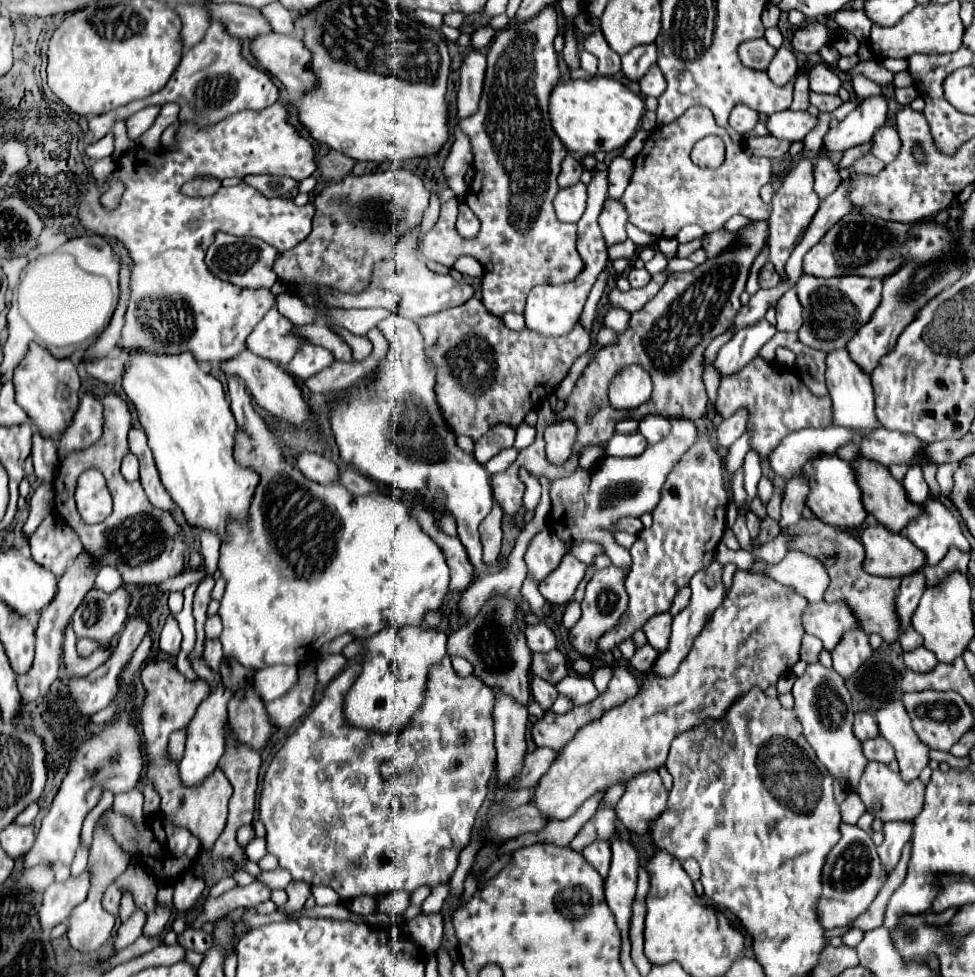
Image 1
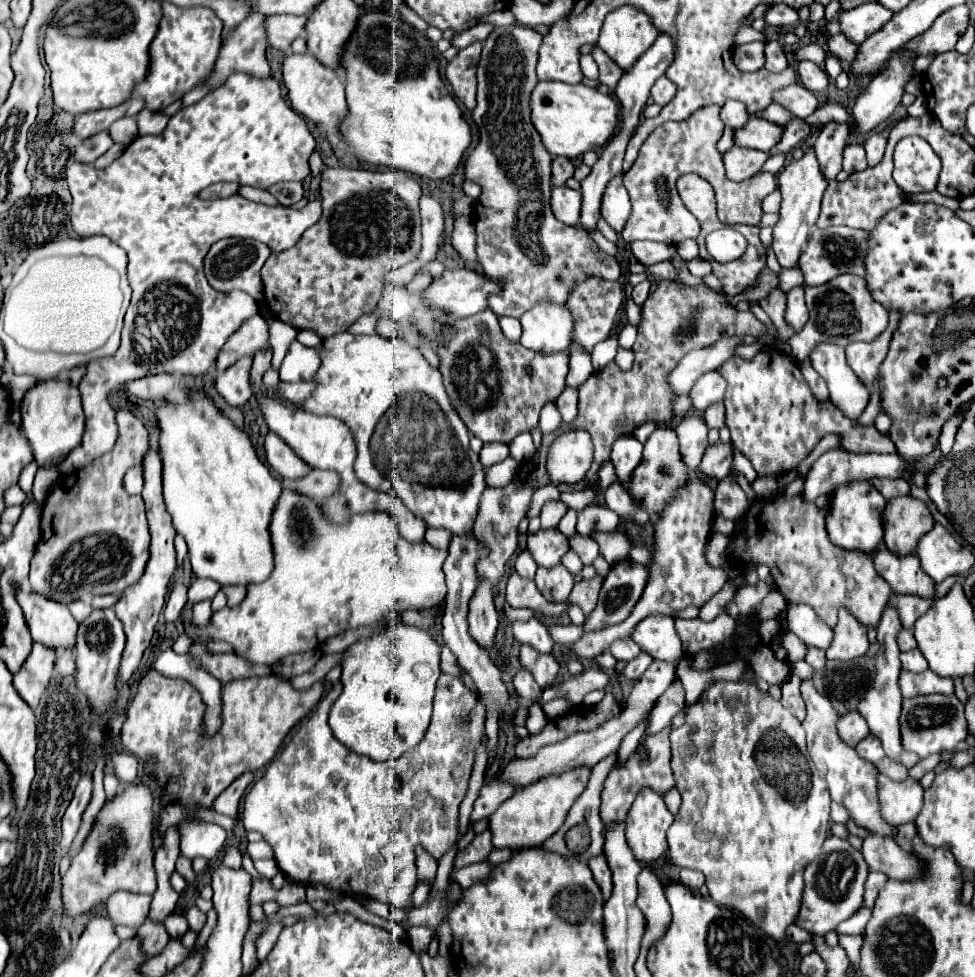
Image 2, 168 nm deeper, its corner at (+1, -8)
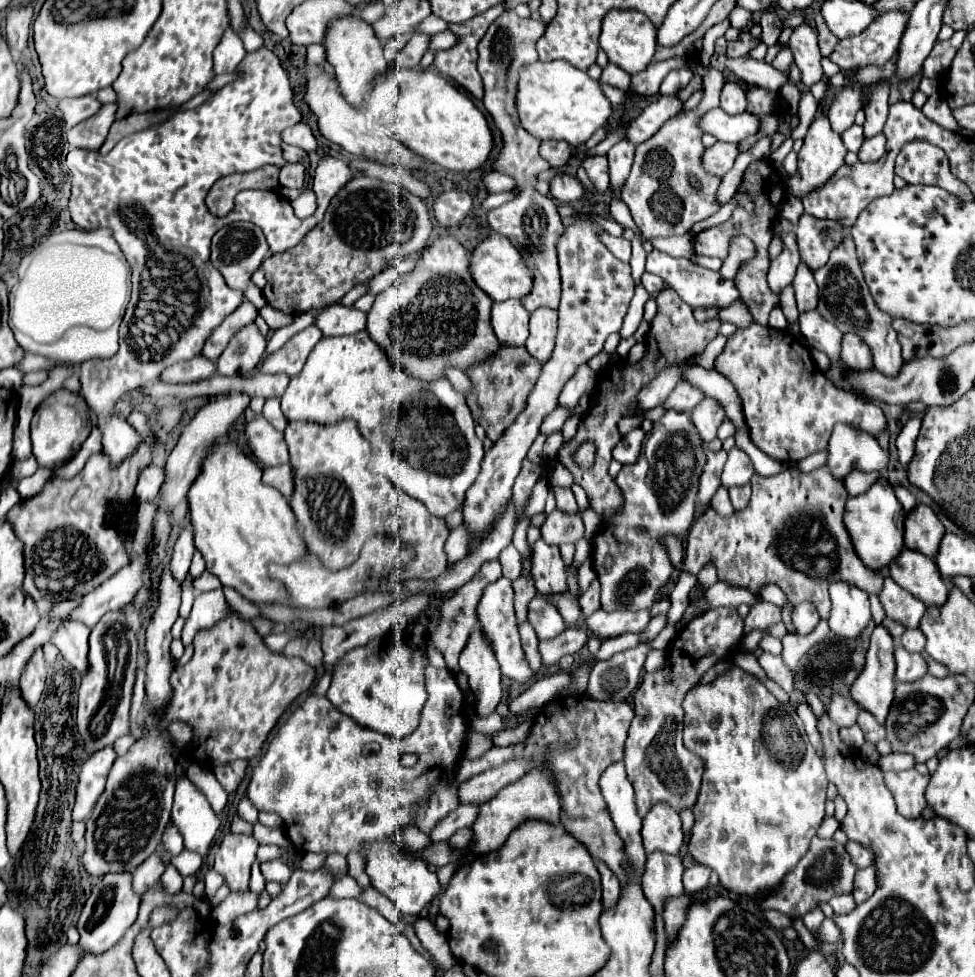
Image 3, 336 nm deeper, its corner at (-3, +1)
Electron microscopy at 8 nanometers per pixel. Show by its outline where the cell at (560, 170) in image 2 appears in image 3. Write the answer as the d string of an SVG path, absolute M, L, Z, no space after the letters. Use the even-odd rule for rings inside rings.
M544 140L540 146L540 154L544 160L550 162L552 168L562 168L568 164L568 160L572 158L572 150L568 146L568 142L552 142L552 140Z

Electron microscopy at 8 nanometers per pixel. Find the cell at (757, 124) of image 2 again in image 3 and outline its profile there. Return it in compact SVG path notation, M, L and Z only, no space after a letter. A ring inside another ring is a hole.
M714 108L702 118L700 128L708 134L714 134L722 142L742 142L760 132L762 120L750 112L730 116L724 110Z

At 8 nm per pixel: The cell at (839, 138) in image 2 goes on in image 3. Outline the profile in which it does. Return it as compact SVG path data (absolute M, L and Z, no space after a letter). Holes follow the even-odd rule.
M850 78L846 80L846 88L834 98L830 110L828 110L828 120L834 132L842 134L854 124L854 114L862 108L862 86L850 86Z

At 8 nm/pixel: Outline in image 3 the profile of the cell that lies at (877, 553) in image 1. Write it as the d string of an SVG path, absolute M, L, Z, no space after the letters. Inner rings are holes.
M904 548L890 562L888 574L898 586L920 598L926 606L942 604L944 598L948 598L948 590L936 570L934 560L922 552Z

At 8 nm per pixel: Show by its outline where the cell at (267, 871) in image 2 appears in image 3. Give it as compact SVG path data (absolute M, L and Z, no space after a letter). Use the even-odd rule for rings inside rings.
M260 846L258 848L258 862L262 864L262 862L270 862L270 860L274 860L274 858L280 858L282 856L282 850L278 848L278 846Z

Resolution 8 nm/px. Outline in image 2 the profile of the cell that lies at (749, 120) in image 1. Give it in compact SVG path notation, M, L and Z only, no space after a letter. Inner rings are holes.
M728 99L728 103L724 103L724 107L722 107L722 111L720 111L720 119L724 121L726 127L730 127L730 129L740 129L740 127L748 121L748 111L746 111L744 103Z

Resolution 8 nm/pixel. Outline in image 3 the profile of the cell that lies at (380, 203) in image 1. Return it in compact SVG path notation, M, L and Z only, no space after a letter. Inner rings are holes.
M352 170L352 178L332 198L324 214L324 220L316 228L312 228L300 244L286 252L272 254L262 262L262 270L268 282L262 294L270 306L286 314L304 314L314 308L338 304L352 286L380 274L380 270L384 270L384 266L390 264L392 260L400 256L422 254L424 248L428 246L430 234L432 220L426 204L418 196L414 196L400 184L388 184L384 180L370 178L358 170Z

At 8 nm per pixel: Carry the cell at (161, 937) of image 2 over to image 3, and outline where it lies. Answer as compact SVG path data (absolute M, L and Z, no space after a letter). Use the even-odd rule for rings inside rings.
M170 864L164 874L162 874L162 888L168 892L168 894L178 894L182 890L182 876L178 874L178 870Z

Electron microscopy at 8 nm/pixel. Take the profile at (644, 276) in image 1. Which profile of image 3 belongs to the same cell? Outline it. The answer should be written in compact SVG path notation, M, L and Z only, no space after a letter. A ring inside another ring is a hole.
M644 272L644 274L642 274L642 284L644 284L644 288L646 288L650 294L660 292L660 288L664 288L664 280L662 280L660 276L652 276L650 272Z

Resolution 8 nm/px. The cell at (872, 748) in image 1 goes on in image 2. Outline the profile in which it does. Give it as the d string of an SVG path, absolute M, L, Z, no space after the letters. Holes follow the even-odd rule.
M874 735L864 737L864 739L856 745L856 753L858 753L862 759L870 761L870 763L878 763L880 759L884 759L884 757L886 757L886 753L884 753L884 749L882 749L880 739L876 739Z

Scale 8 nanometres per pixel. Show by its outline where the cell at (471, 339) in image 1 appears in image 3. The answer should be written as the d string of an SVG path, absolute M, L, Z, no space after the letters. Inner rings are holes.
M500 344L496 354L490 354L482 362L468 366L466 376L472 388L466 396L466 402L472 410L474 420L486 430L486 436L492 442L496 442L496 438L500 438L500 434L512 424L512 418L516 418L516 414L524 410L528 394L532 392L532 386L536 384L542 366L544 364L532 358L532 354L528 354L524 346L506 346L506 344Z

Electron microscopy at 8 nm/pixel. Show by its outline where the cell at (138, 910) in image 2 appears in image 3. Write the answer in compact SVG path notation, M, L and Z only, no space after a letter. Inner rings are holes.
M154 854L152 858L148 858L148 862L144 862L144 866L138 866L132 874L132 890L142 896L150 890L150 886L154 886L160 876L164 872L164 864L160 862L160 858Z

